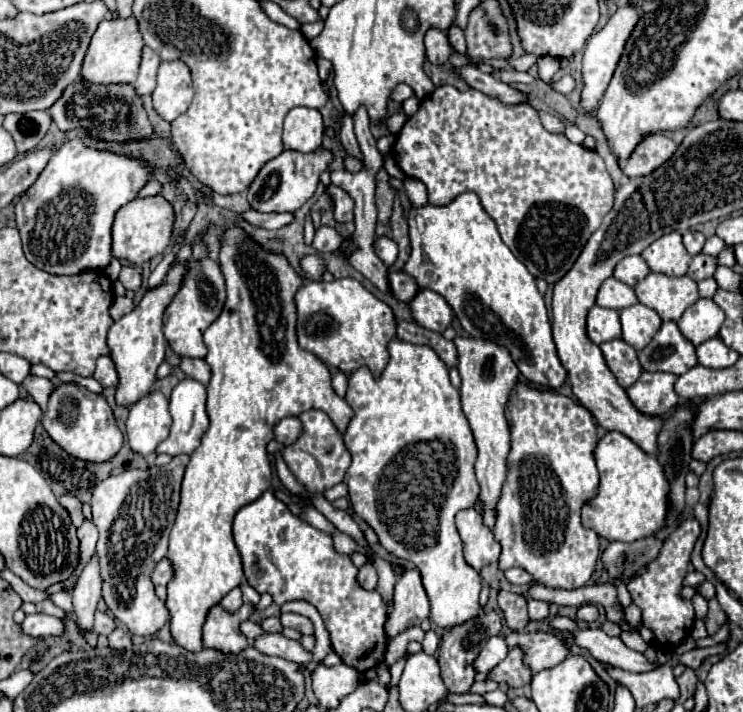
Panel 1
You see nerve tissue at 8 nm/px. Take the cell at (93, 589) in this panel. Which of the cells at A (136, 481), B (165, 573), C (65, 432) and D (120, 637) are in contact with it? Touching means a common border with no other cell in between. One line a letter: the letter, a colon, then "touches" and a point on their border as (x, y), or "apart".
A: touches (101, 575)
B: apart
C: apart
D: apart

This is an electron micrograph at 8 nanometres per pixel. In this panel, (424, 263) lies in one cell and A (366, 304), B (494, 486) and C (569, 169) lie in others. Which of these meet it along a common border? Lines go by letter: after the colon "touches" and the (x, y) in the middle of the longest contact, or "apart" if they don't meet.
A: apart
B: touches (502, 349)
C: touches (495, 226)

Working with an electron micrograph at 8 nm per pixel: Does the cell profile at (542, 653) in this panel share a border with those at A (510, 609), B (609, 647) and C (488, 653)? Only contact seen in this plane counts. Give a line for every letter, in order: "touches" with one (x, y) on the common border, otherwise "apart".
A: touches (515, 631)
B: touches (556, 632)
C: touches (506, 642)

